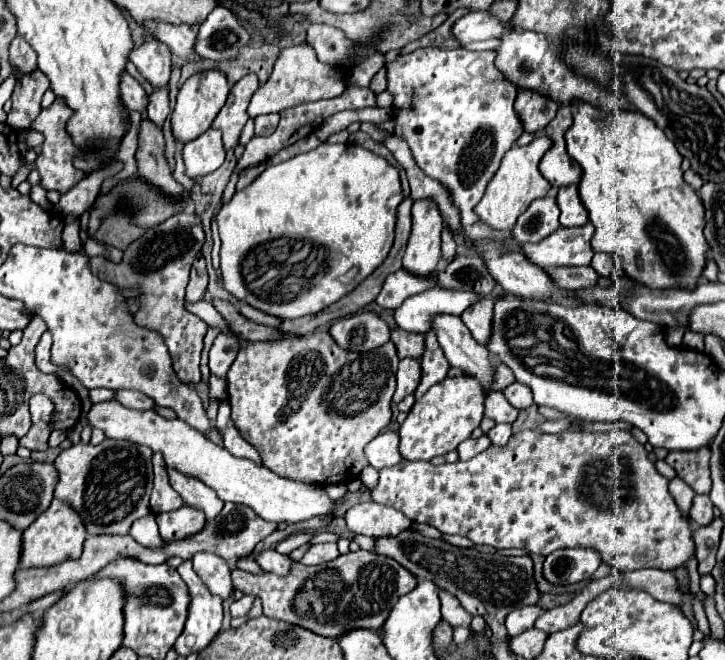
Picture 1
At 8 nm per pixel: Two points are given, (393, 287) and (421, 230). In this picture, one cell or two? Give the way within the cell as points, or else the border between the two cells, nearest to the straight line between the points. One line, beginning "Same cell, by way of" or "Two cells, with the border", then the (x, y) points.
Two cells, with the border (402, 269), (406, 270), (406, 272), (410, 272), (411, 275), (423, 279), (427, 279), (427, 277), (436, 276)

